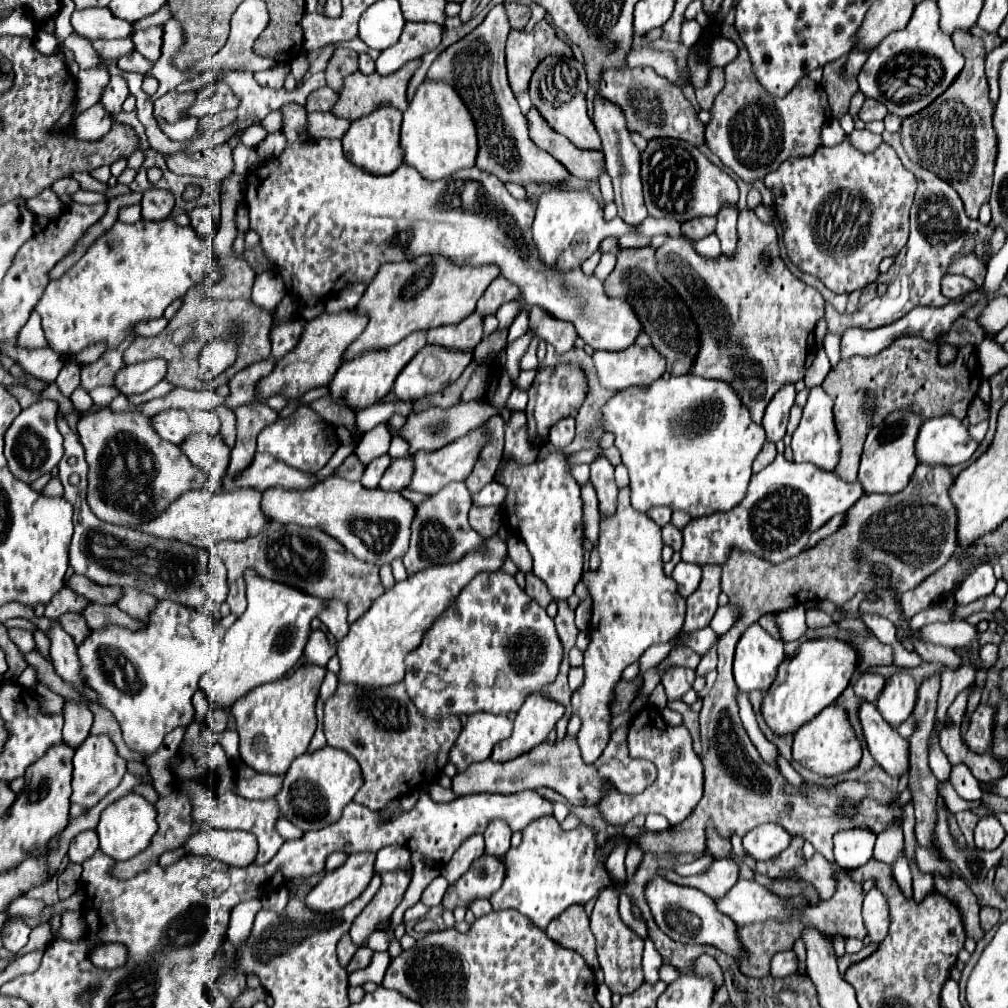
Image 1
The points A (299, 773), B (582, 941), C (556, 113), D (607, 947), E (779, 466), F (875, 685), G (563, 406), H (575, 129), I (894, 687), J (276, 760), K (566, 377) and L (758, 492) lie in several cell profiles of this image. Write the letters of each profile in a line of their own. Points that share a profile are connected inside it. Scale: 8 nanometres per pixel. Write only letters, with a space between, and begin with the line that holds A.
A
B
C H
D
E L
F
G K
I
J

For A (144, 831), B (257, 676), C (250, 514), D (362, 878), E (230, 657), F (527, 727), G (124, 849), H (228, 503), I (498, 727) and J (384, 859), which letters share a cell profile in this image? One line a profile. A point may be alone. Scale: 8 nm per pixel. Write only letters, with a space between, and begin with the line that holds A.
A G
B E
C H
D
F
I
J

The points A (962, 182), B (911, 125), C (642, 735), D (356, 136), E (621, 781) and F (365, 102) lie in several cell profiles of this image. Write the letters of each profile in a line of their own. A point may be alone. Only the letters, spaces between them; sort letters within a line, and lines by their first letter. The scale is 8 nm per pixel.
A B
C
D
E
F

